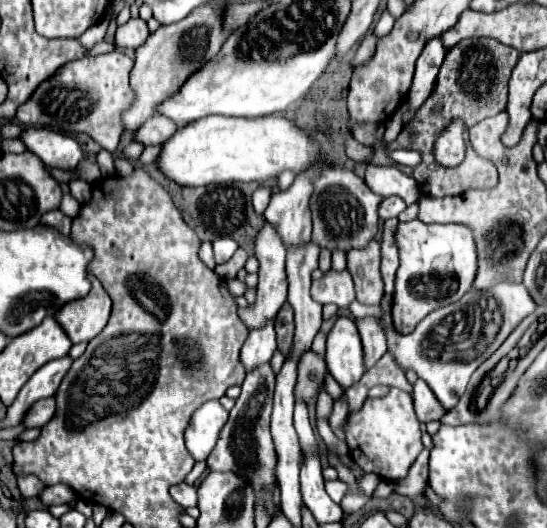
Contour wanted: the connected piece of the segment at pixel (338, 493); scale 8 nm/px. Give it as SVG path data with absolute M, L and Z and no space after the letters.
M334 480L334 482L326 482L326 492L330 494L330 498L332 498L336 504L340 504L342 498L350 492L350 488L348 488L344 482Z

